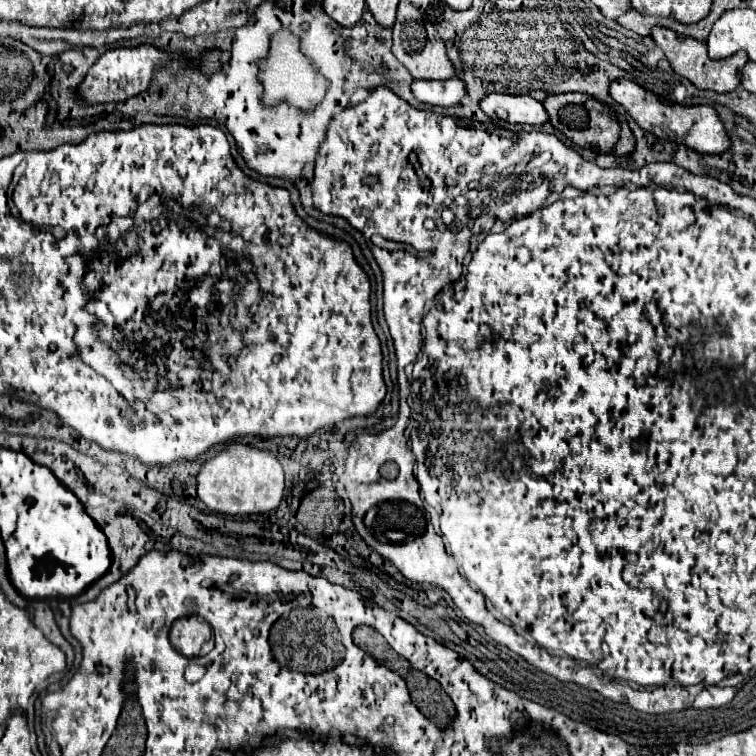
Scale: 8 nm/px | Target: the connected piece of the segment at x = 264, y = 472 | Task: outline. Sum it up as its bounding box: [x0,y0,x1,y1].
[197,444,285,516]

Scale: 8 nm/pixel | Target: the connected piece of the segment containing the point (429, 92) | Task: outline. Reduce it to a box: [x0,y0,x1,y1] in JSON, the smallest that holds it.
[411,78,467,106]

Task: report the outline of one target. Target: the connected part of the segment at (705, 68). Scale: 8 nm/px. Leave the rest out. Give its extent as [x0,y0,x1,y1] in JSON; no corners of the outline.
[651,26,747,92]

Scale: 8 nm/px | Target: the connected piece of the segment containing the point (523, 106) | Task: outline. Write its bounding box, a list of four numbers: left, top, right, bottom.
[481,94,549,126]

